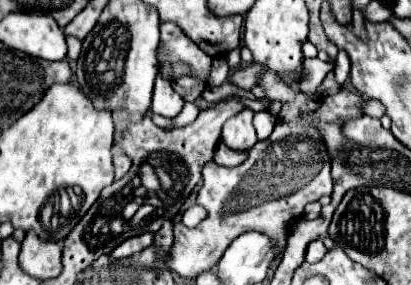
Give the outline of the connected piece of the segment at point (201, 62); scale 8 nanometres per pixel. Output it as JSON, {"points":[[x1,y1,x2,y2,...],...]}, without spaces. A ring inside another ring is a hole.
{"points":[[162,22,160,24,160,46,168,48,168,58,158,54,160,62,188,62,192,66,192,74,200,80,206,80,209,76,212,58,204,54,198,44,188,40,180,28,172,22]]}

